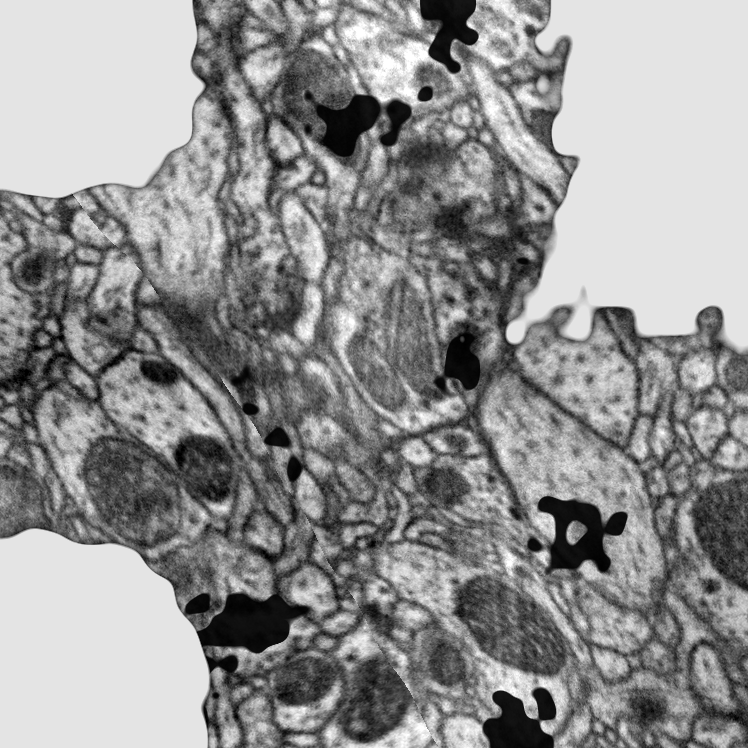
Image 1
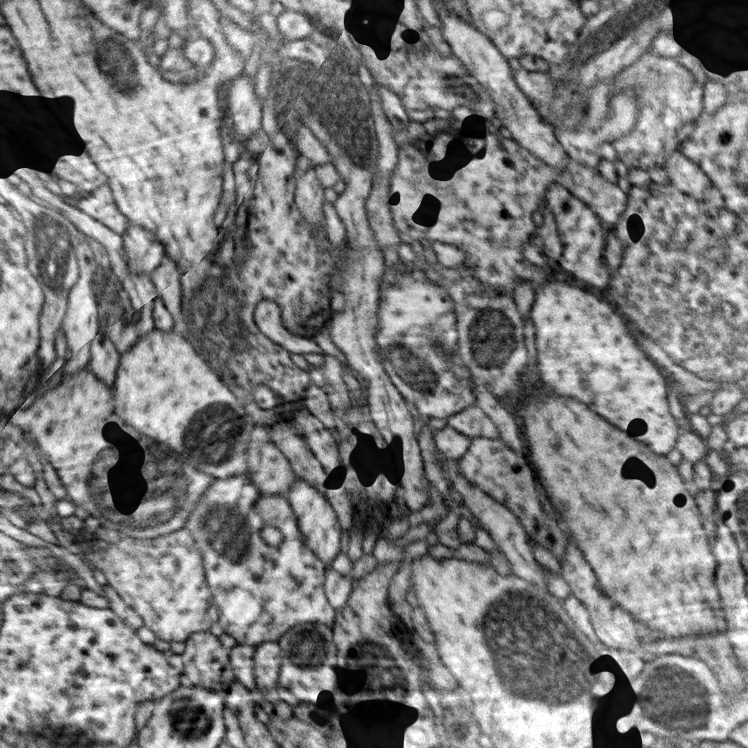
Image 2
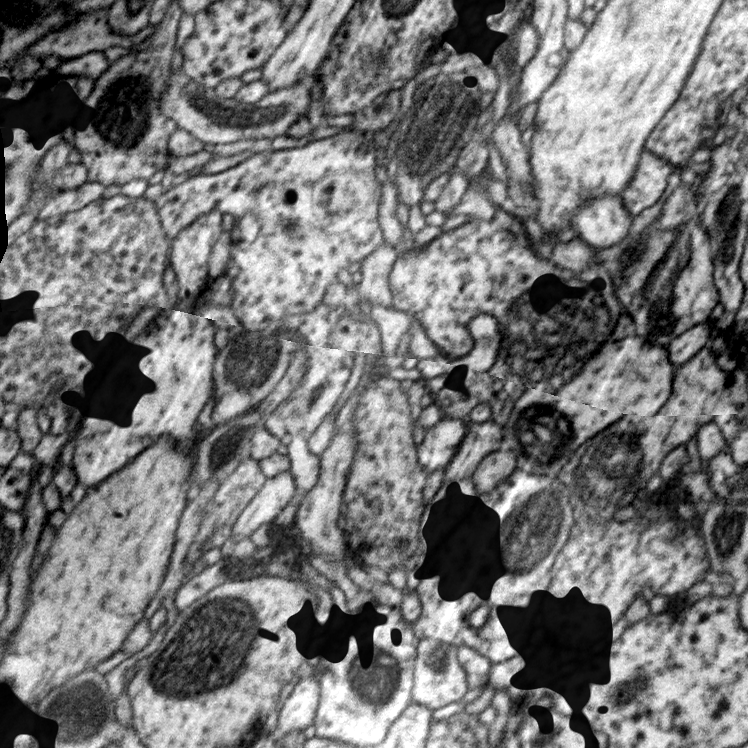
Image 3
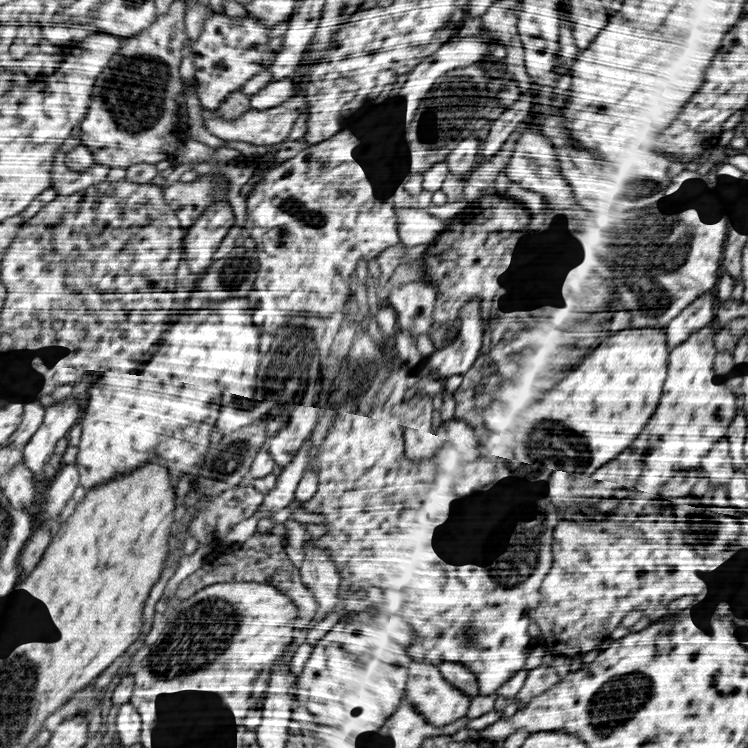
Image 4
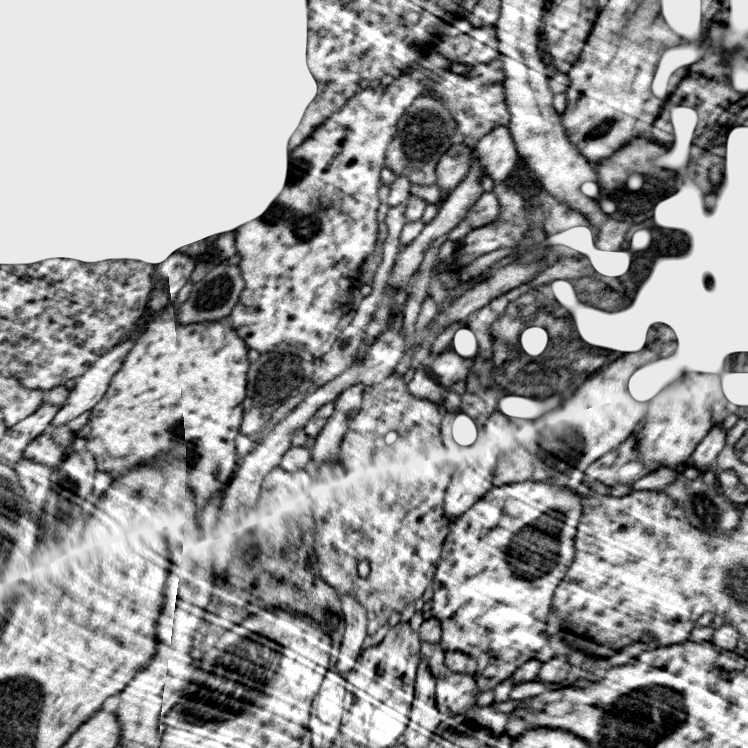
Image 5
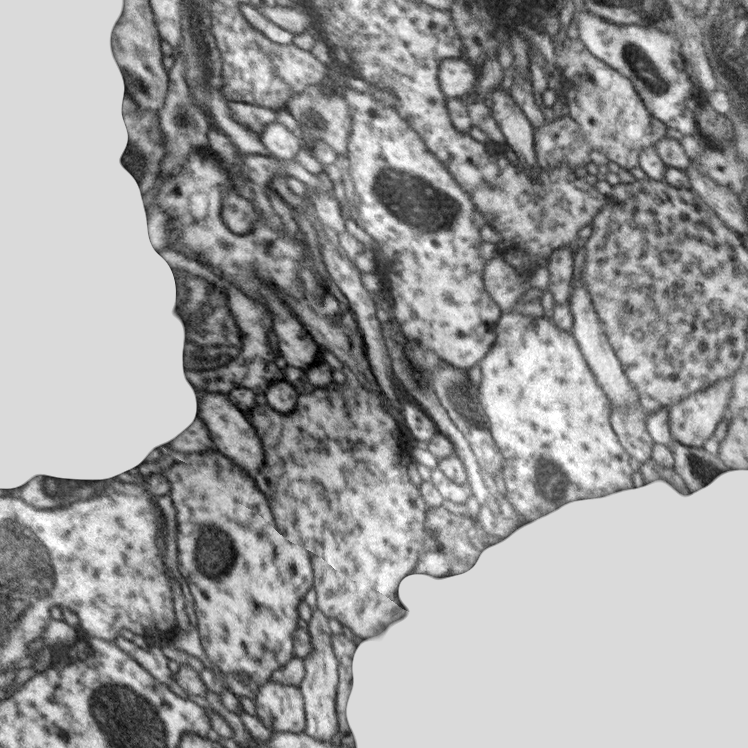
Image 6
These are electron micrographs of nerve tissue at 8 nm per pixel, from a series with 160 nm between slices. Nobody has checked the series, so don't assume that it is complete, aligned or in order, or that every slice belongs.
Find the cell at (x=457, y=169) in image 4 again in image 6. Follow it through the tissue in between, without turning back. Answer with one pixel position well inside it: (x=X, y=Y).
(x=282, y=144)

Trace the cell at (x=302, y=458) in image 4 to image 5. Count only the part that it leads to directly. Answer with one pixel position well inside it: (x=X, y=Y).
(x=348, y=402)

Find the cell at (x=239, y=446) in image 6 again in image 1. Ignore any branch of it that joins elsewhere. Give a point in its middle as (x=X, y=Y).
(x=305, y=584)

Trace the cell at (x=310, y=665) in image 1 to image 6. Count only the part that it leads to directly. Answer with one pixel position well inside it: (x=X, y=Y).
(x=282, y=708)

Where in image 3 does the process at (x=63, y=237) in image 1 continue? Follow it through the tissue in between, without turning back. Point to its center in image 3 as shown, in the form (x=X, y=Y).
(x=724, y=218)

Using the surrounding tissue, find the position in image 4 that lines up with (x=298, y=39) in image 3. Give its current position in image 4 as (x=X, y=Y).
(x=304, y=50)

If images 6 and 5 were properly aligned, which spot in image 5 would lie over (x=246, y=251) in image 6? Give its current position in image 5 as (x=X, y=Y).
(x=494, y=268)

